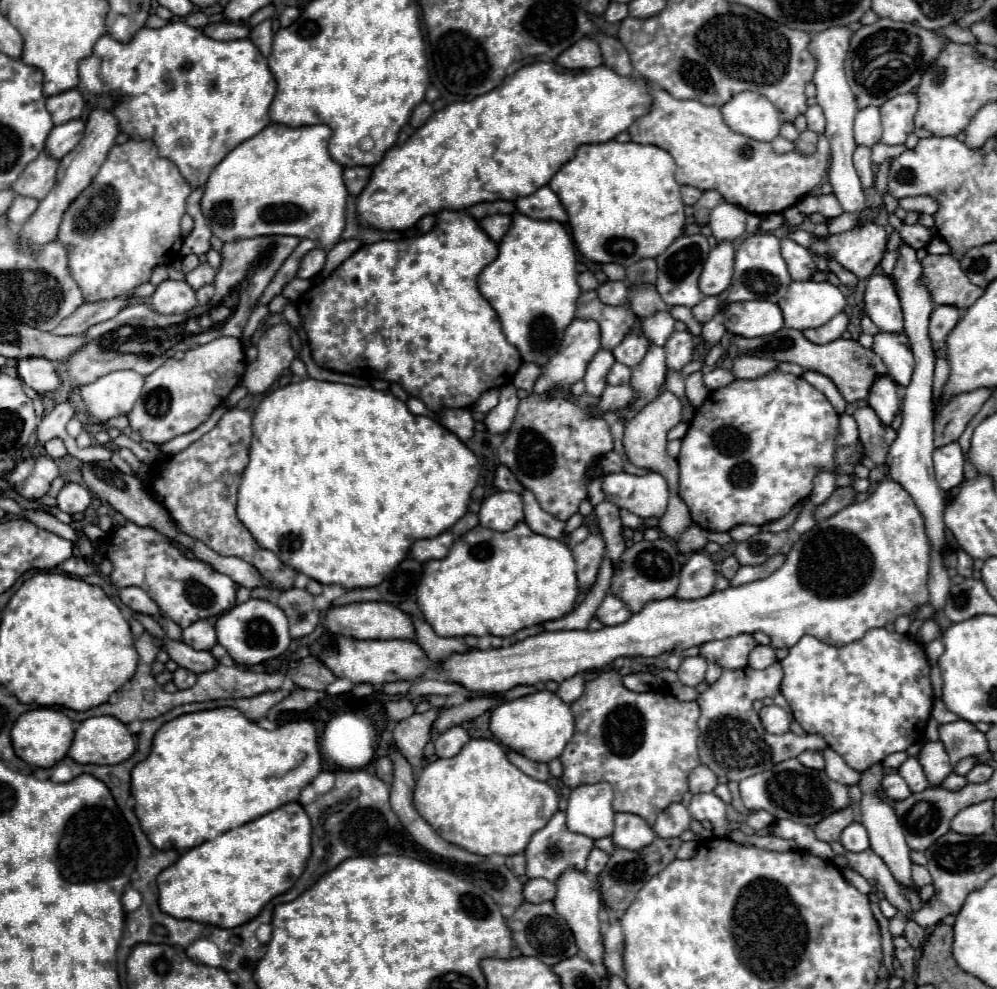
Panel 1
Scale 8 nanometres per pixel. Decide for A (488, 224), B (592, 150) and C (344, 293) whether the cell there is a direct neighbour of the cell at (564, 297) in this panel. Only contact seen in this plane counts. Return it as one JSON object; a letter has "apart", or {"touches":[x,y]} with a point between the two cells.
{"A":{"touches":[506,230]},"B":{"touches":[573,243]},"C":{"touches":[494,309]}}

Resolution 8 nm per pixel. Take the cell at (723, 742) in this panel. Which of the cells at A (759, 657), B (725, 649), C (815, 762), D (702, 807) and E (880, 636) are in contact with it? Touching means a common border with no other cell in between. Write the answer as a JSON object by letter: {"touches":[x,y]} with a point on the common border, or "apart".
{"A":{"touches":[762,669]},"B":{"touches":[734,669]},"C":{"touches":[806,750]},"D":"apart","E":{"touches":[820,735]}}

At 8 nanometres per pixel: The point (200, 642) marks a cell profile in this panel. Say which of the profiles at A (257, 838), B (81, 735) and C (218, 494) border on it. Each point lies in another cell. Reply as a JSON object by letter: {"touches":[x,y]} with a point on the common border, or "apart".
{"A":"apart","B":"apart","C":"apart"}

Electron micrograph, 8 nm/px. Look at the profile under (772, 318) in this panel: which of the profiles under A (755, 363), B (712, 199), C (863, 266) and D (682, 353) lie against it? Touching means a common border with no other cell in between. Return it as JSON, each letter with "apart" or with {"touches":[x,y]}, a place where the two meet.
{"A":"apart","B":"apart","C":"apart","D":"apart"}

